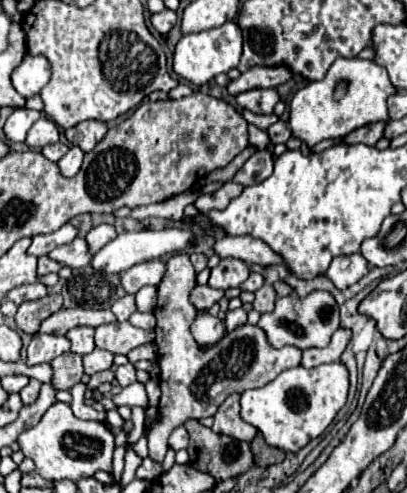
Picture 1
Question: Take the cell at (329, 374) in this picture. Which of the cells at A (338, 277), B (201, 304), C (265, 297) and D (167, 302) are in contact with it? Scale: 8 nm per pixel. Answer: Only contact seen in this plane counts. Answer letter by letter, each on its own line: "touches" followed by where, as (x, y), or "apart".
A: apart
B: apart
C: apart
D: touches (270, 380)

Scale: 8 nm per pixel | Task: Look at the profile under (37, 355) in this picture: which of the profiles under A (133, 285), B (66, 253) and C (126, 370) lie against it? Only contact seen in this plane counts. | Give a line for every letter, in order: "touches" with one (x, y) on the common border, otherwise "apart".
A: apart
B: apart
C: apart

